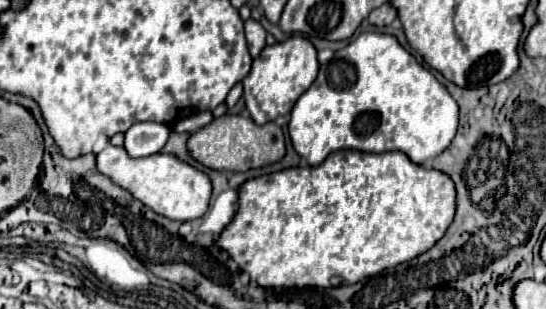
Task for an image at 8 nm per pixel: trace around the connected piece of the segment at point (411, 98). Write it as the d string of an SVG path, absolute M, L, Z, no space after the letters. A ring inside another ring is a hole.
M361 33L347 47L339 49L329 63L321 65L313 85L297 99L289 119L289 137L293 149L299 157L307 159L309 165L323 163L329 153L339 149L367 153L403 151L415 165L423 165L449 147L457 131L457 119L459 107L455 105L455 99L397 43L395 37L383 33Z

